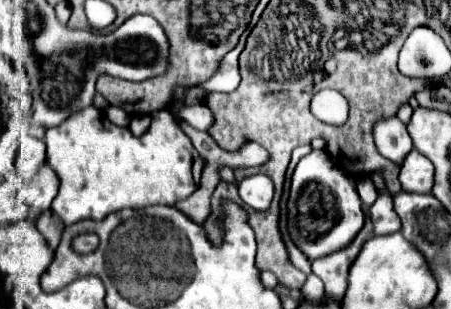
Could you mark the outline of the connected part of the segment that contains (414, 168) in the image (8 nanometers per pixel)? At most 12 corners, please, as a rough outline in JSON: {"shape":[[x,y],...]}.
{"shape":[[411,150],[399,180],[405,192],[429,194],[433,164]]}

